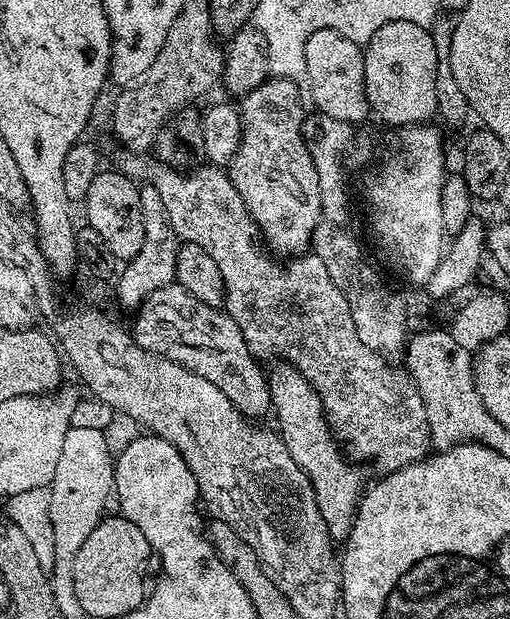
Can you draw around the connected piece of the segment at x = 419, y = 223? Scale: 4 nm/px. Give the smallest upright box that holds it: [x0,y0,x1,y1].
[363,122,446,285]

